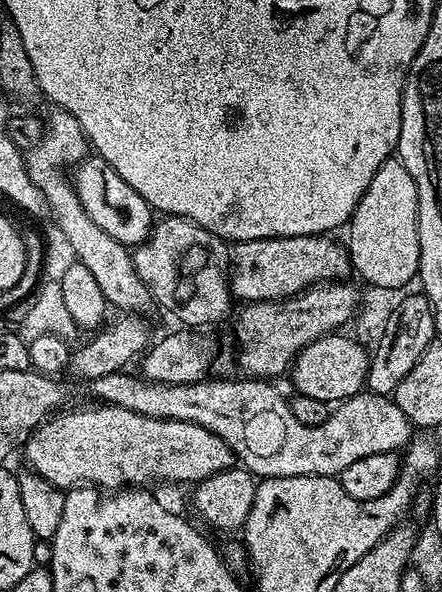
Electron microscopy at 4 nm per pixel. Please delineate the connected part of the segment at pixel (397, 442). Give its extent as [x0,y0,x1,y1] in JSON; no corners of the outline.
[84,370,415,481]

